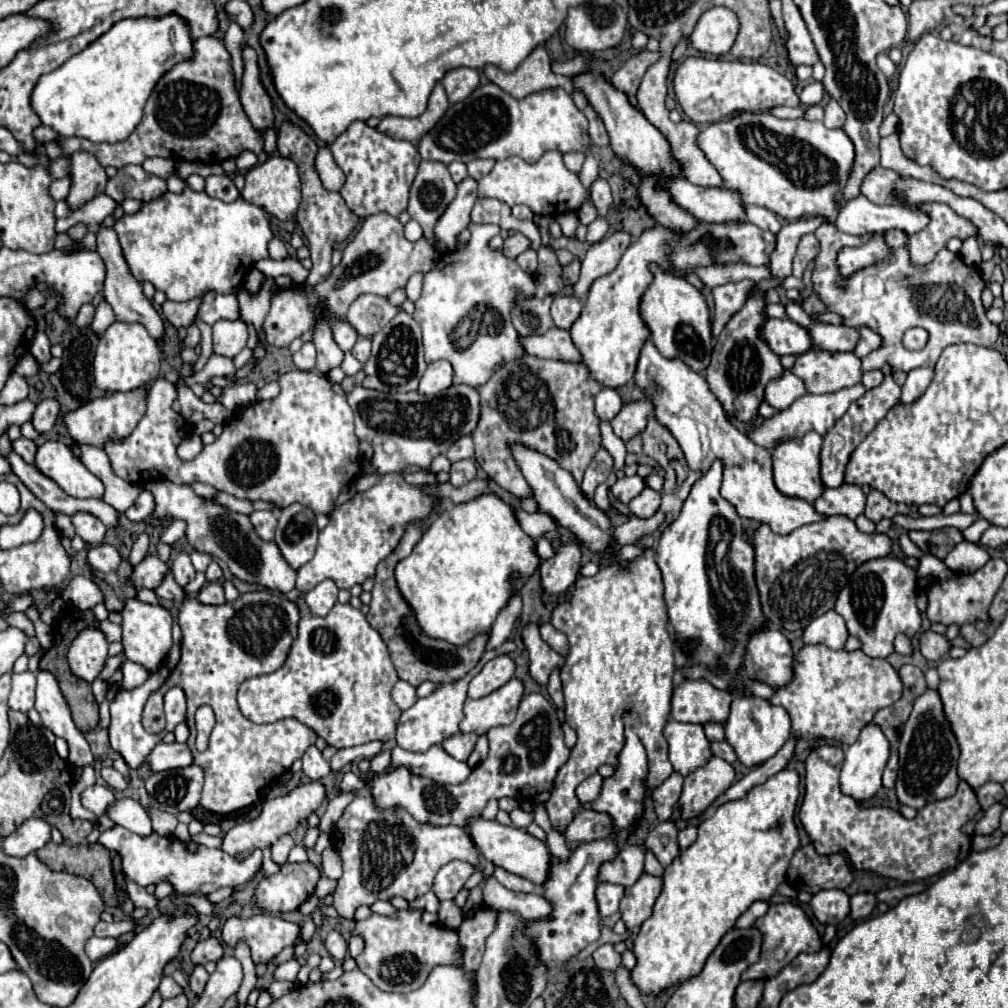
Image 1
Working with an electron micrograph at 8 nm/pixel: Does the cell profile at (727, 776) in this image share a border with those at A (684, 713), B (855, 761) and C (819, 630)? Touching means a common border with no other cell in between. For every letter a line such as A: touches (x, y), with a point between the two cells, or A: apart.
A: apart
B: apart
C: apart

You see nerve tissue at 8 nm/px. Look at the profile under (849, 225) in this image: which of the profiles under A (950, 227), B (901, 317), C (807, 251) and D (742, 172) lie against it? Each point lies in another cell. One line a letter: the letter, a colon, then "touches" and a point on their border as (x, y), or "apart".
A: touches (926, 224)
B: touches (849, 233)
C: apart
D: touches (837, 214)

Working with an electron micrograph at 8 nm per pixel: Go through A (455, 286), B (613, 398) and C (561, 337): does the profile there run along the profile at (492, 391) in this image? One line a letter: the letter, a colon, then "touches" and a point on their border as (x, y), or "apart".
A: touches (499, 367)
B: touches (594, 404)
C: touches (552, 359)

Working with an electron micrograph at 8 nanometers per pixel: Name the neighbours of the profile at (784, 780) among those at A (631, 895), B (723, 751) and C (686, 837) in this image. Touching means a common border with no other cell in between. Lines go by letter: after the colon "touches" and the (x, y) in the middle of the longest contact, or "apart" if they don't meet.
A: touches (653, 906)
B: apart
C: touches (693, 841)

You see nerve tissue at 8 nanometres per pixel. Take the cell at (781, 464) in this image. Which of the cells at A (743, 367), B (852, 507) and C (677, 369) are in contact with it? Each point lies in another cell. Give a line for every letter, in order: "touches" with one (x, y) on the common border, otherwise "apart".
A: apart
B: touches (820, 496)
C: touches (778, 488)

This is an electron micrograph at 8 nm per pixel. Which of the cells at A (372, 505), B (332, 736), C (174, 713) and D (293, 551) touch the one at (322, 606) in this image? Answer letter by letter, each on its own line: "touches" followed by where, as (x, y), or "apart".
A: touches (322, 581)
B: touches (319, 615)
C: apart
D: apart

